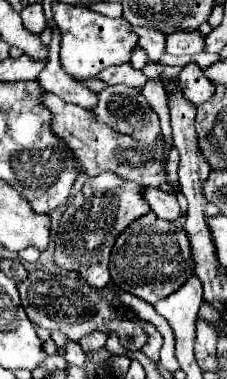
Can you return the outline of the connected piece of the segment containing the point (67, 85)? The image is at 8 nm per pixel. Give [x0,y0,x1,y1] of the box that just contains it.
[37,56,97,110]

